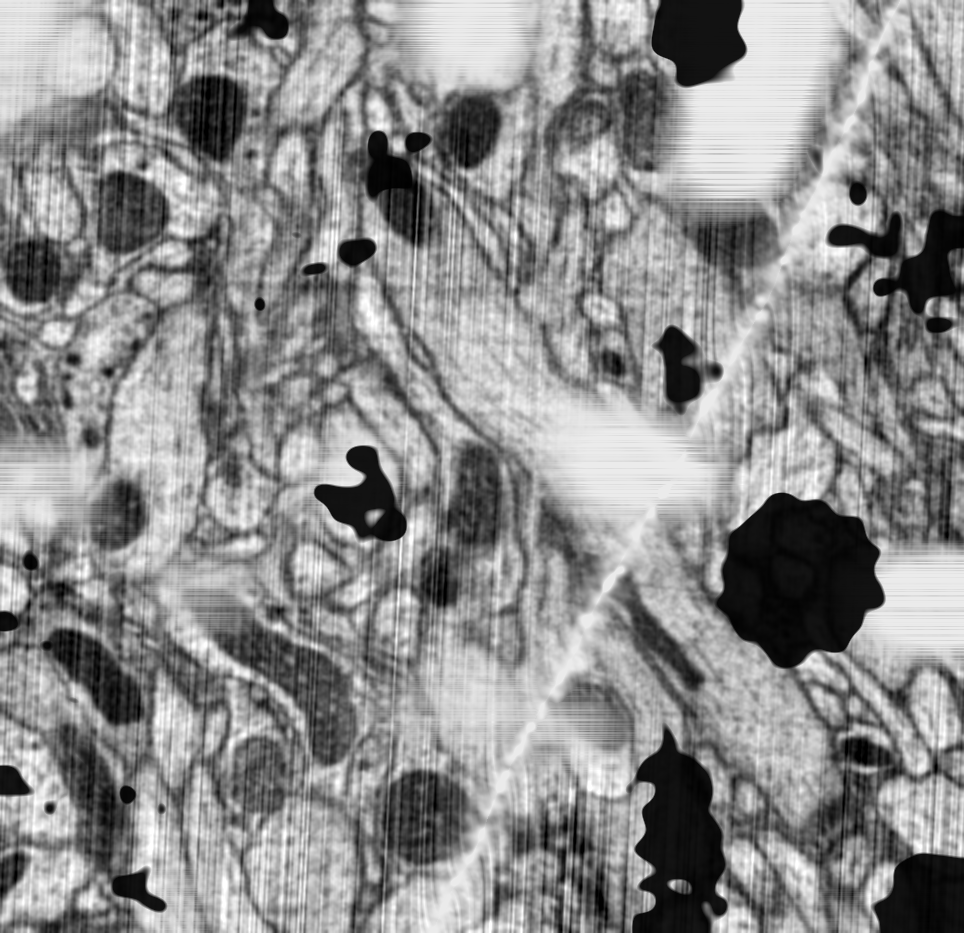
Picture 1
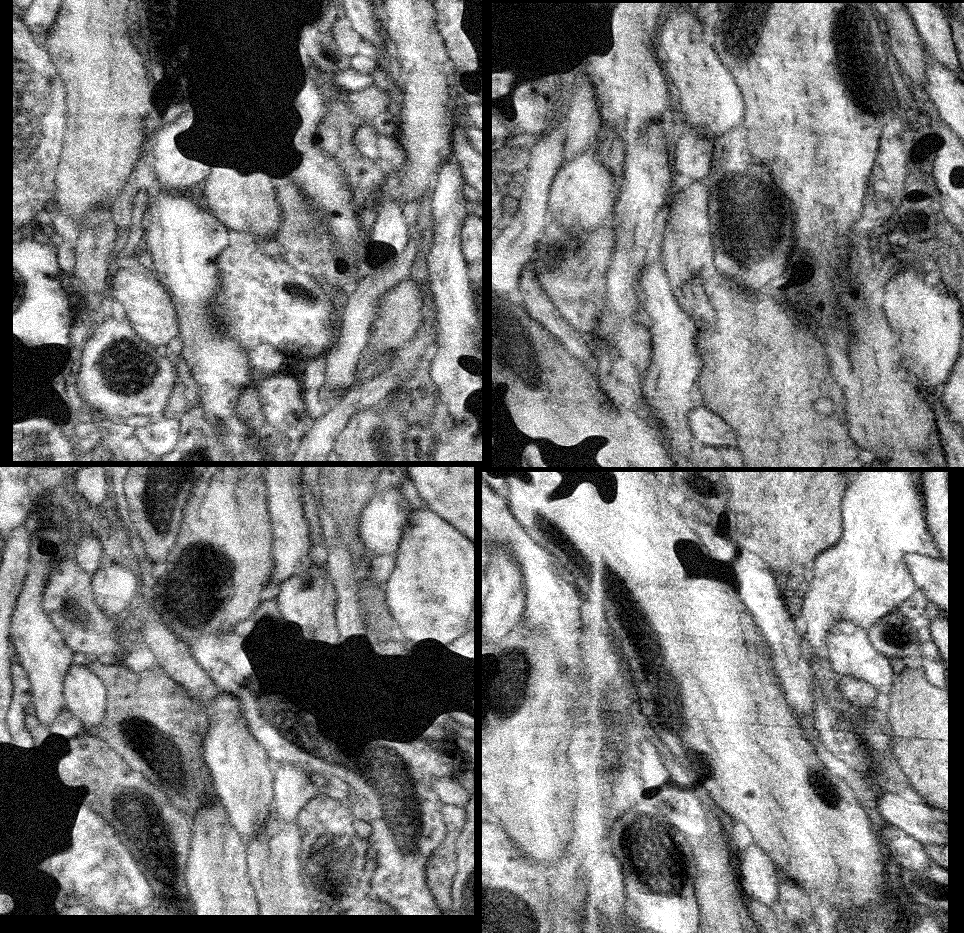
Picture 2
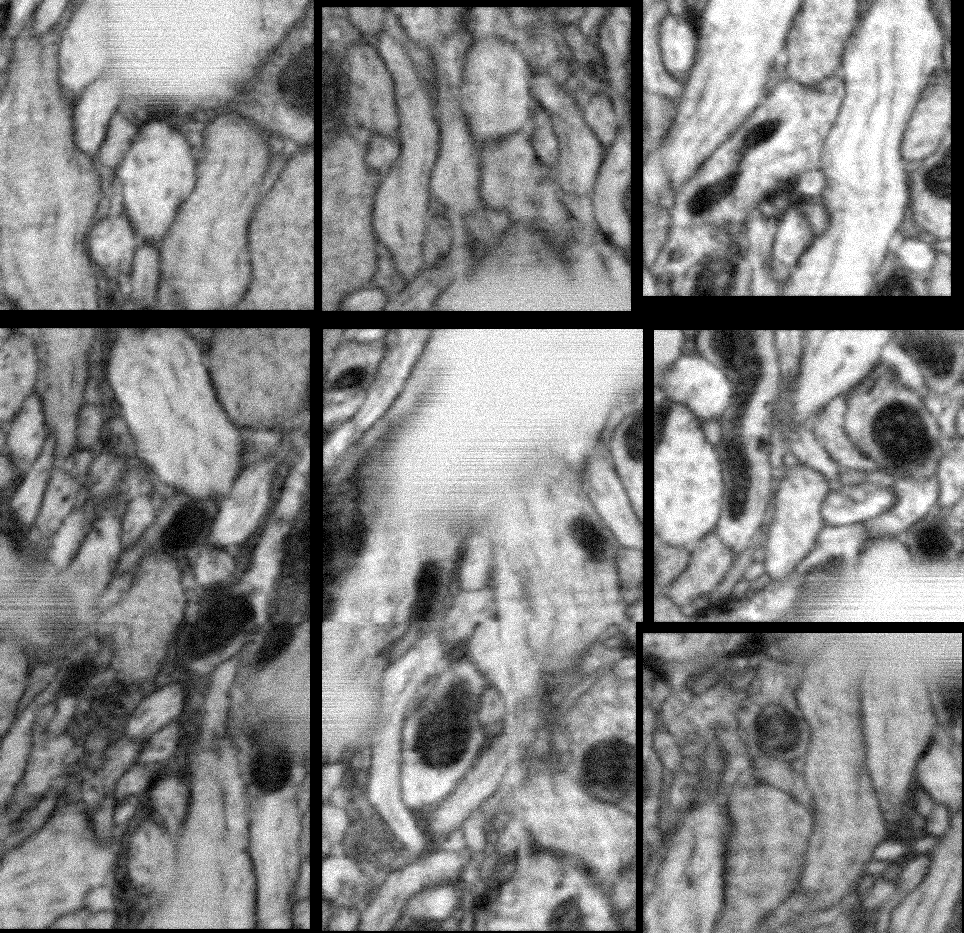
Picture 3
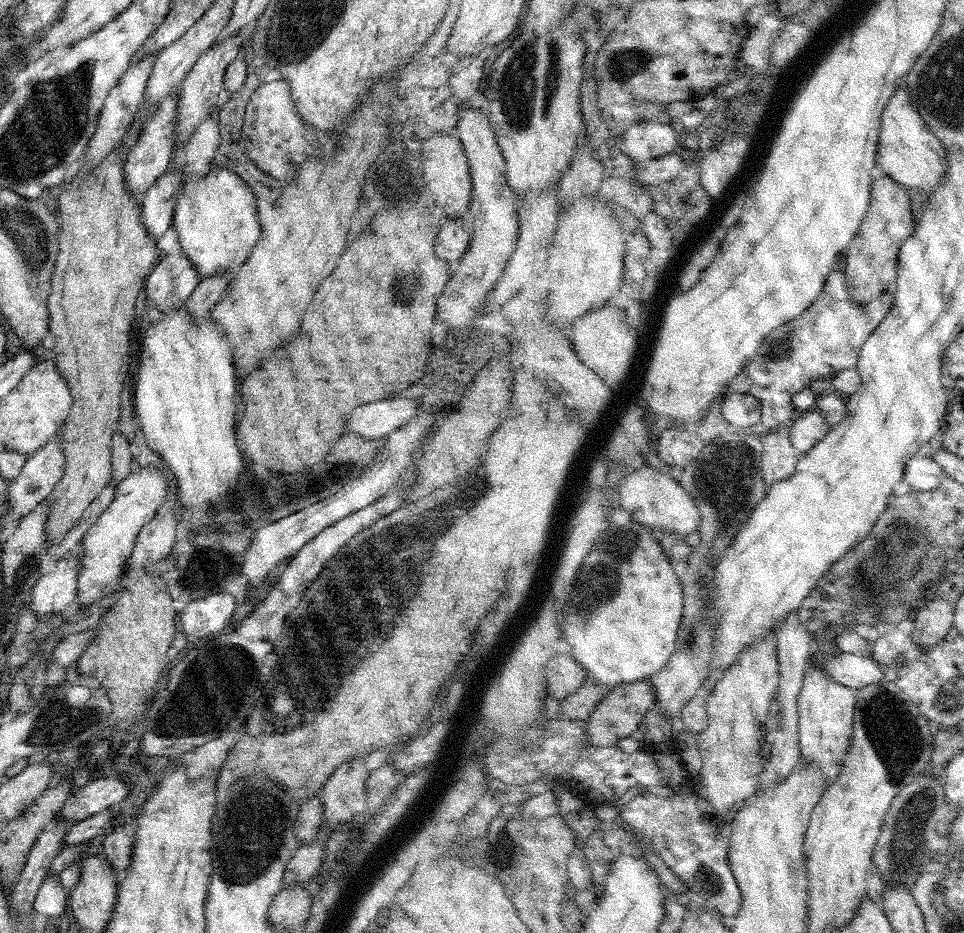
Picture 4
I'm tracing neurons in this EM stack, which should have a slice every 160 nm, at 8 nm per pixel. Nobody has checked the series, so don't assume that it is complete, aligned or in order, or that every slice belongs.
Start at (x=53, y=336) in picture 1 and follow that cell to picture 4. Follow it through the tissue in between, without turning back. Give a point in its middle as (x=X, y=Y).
(x=923, y=473)

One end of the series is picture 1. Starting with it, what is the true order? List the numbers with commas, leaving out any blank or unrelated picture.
1, 2, 3, 4

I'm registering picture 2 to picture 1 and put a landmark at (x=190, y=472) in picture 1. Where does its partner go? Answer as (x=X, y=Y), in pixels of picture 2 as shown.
(x=260, y=561)

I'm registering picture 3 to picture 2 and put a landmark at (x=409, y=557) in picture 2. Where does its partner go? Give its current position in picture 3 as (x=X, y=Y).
(x=694, y=439)

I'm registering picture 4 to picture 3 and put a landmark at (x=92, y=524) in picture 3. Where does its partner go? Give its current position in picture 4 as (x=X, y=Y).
(x=103, y=557)

